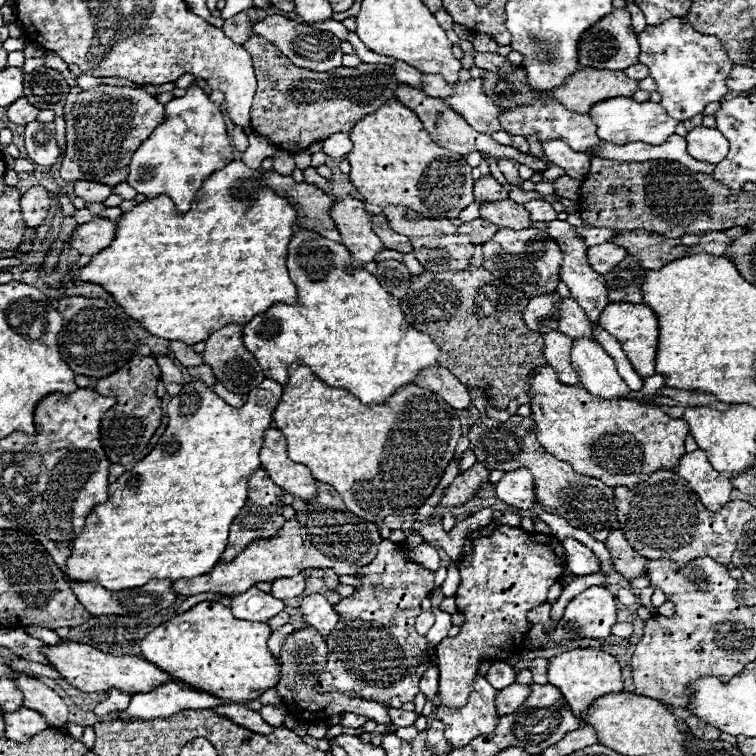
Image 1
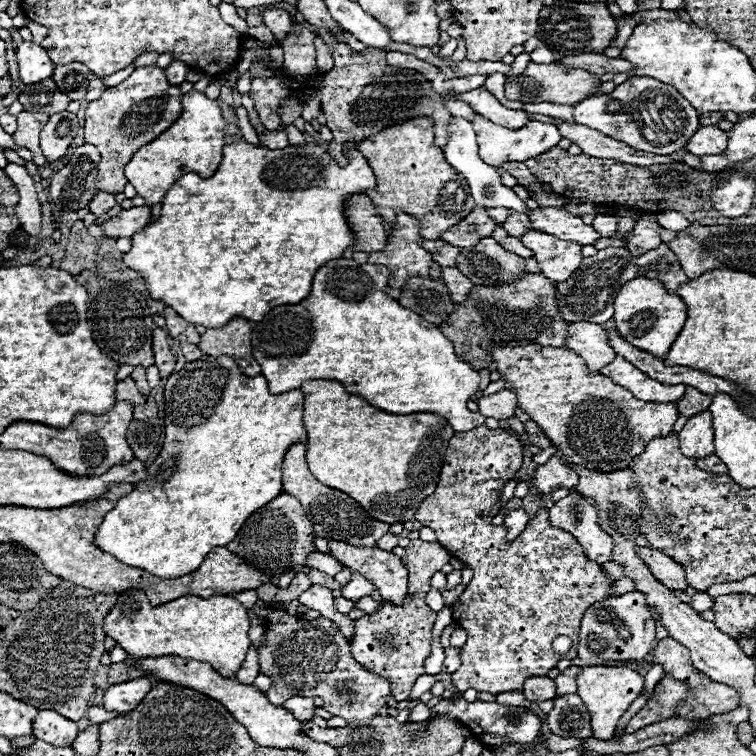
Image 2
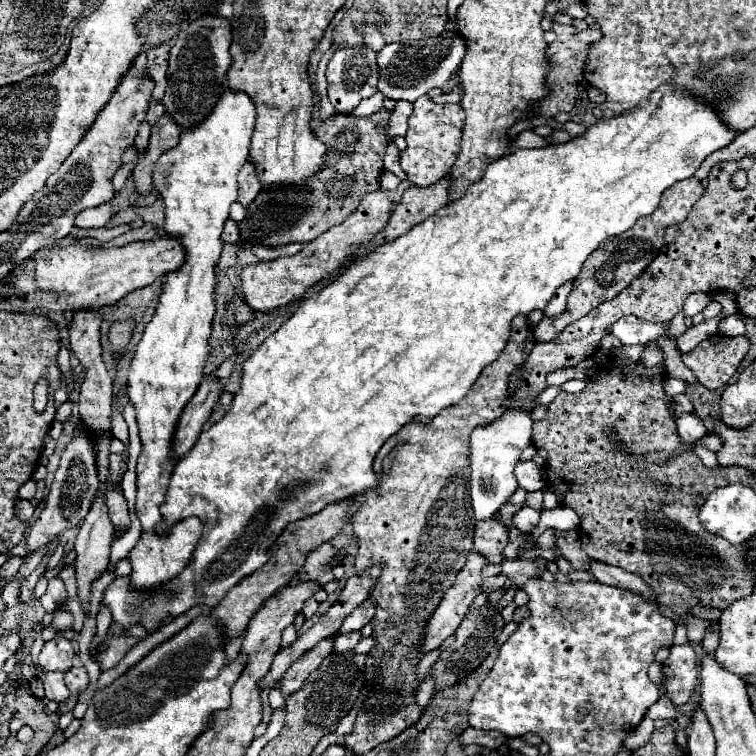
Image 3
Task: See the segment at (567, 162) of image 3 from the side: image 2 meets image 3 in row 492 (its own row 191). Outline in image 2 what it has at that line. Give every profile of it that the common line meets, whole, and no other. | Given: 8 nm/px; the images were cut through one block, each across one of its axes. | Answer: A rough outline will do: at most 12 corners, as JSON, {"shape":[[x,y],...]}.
{"shape":[[226,144],[122,256],[190,324],[260,322],[354,238],[358,150]]}

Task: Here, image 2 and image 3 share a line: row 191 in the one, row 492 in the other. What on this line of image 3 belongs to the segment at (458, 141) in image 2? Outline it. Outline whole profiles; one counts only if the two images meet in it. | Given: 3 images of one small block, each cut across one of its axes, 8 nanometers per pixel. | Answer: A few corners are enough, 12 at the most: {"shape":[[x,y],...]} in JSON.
{"shape":[[550,386],[530,408],[470,436],[470,496],[488,520],[518,488],[514,468],[530,446],[532,412],[550,404]]}

